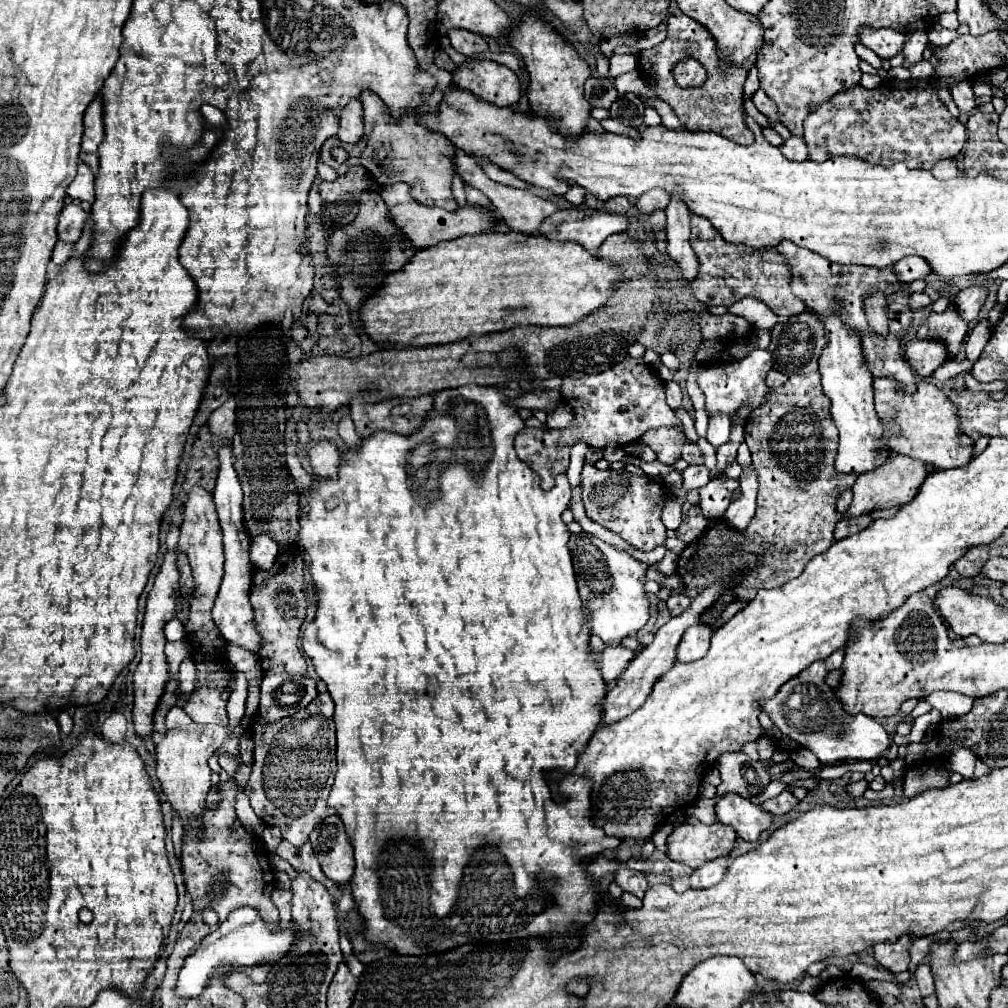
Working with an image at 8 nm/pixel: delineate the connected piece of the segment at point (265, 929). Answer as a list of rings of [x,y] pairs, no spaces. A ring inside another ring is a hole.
[[[238,907],[226,917],[226,921],[220,923],[216,931],[202,937],[196,951],[184,959],[174,991],[182,999],[196,999],[204,993],[204,989],[208,987],[218,967],[248,969],[248,967],[258,967],[266,963],[272,965],[280,961],[284,955],[288,955],[292,945],[296,945],[302,939],[304,937],[300,935],[298,925],[294,921],[290,921],[286,927],[282,927],[280,923],[270,925],[260,917],[260,913],[254,907]]]

